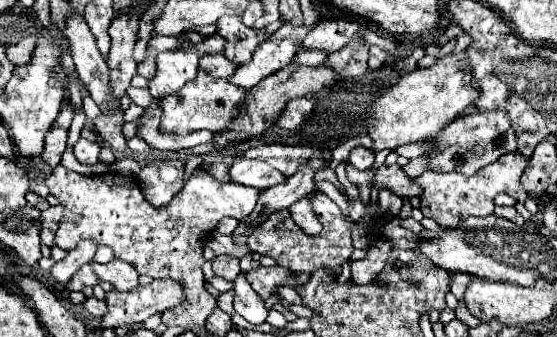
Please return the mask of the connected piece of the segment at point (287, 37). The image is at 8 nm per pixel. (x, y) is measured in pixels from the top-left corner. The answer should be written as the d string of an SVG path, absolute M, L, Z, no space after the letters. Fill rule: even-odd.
M284 23L272 37L270 41L264 41L256 51L250 63L240 65L236 69L236 73L230 77L230 83L238 85L238 87L246 87L252 89L254 85L258 85L262 79L266 79L268 75L276 73L278 69L282 69L284 65L288 65L298 49L302 47L302 39L306 37L306 33L312 29L314 25L306 27L306 25L292 25L292 23Z

